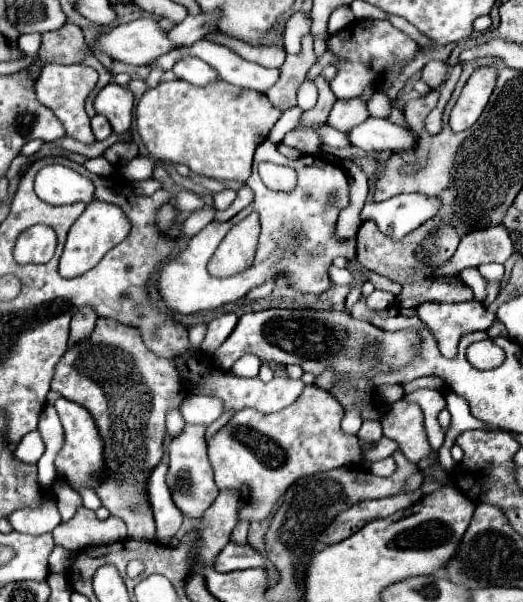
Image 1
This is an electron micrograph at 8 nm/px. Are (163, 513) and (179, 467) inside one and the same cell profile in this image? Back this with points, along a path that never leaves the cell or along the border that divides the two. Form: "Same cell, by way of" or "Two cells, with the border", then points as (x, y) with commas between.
Two cells, with the border (167, 463), (168, 474), (166, 475), (166, 481), (170, 488), (172, 499), (185, 516)

